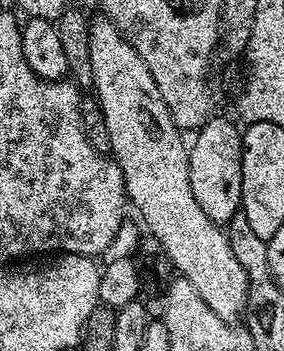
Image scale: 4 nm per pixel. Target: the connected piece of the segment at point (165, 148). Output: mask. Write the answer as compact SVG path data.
M93 19L88 25L90 67L94 70L91 91L106 118L106 130L110 130L110 155L124 175L128 204L136 207L137 214L144 219L143 227L147 235L162 242L162 250L166 250L173 269L183 279L188 280L190 286L198 290L198 294L202 294L202 302L206 302L206 306L210 306L210 310L214 310L218 318L229 322L239 321L240 311L242 316L249 307L250 285L238 258L234 258L234 250L230 250L227 231L210 219L202 210L202 206L198 206L198 198L194 198L194 190L190 190L189 145L186 140L184 144L183 138L180 137L183 136L181 129L176 127L174 118L170 118L170 110L166 102L162 102L162 94L158 94L158 86L154 86L154 78L146 62L142 62L138 50L134 50L134 46L128 44L128 40L111 20L96 19L100 20Z

